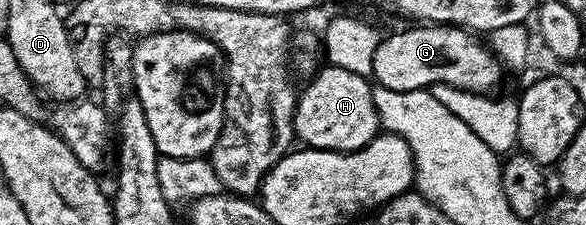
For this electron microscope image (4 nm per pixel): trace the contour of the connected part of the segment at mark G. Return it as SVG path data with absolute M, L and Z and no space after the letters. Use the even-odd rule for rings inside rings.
M427 23L424 25L412 26L399 33L388 35L379 43L375 51L375 59L372 60L372 76L382 88L395 91L409 91L427 89L436 83L447 83L460 89L472 91L487 91L499 79L502 66L492 50L487 46L483 47L478 36L470 30L461 26L438 25Z

